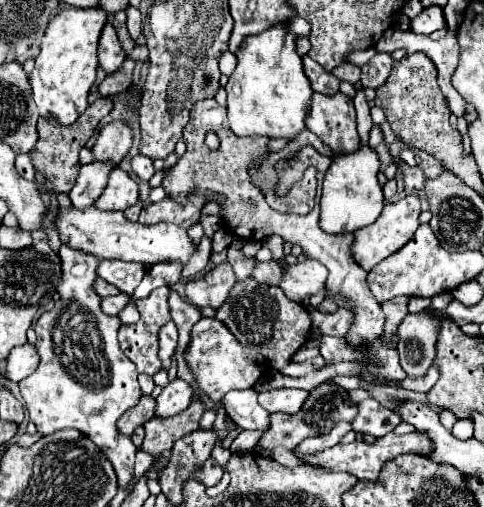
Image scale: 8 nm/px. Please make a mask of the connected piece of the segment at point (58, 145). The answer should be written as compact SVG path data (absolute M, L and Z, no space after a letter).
M100 98L86 108L86 112L78 118L78 122L74 122L74 126L58 126L56 122L46 122L40 118L38 120L38 142L36 142L34 150L30 150L30 158L32 158L34 170L36 170L36 182L42 184L46 190L54 190L56 194L60 194L60 192L68 194L72 190L78 170L80 170L78 152L86 146L86 142L98 128L98 122L110 110L112 110L112 100Z

